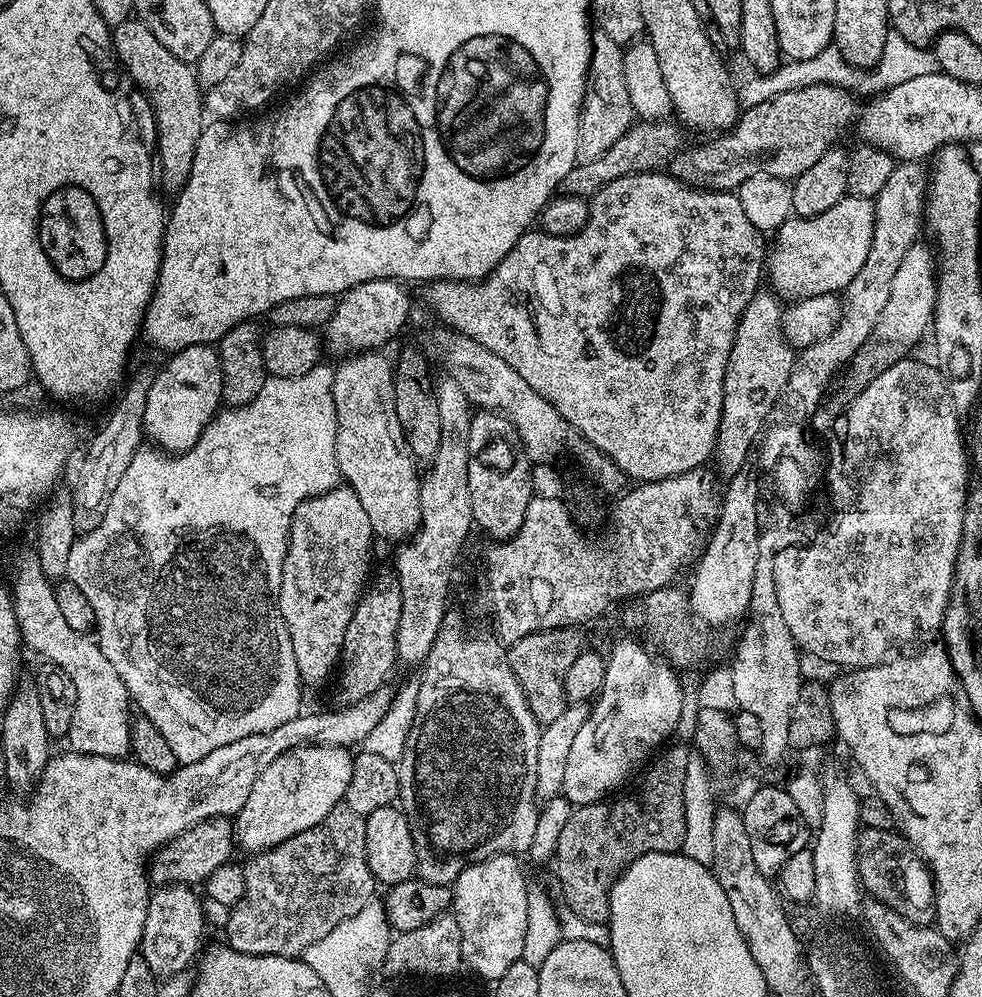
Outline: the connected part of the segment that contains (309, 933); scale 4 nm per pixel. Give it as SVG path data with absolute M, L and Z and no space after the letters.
M346 806L330 810L318 826L310 826L310 830L294 834L294 838L286 838L286 842L269 848L267 852L255 853L249 860L252 861L243 865L244 896L232 905L227 913L228 925L224 928L227 947L242 954L303 957L306 946L314 946L314 942L326 938L334 926L346 918L354 918L354 914L377 895L378 885L366 856L364 817Z

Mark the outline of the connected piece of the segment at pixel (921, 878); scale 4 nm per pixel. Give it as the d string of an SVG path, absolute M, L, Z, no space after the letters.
M861 827L856 833L856 869L860 871L860 883L863 891L873 900L880 900L898 914L913 922L924 922L934 912L934 885L932 873L927 864L920 859L916 849L896 830L878 830Z

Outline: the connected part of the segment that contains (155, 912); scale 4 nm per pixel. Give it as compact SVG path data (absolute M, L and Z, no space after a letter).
M172 884L157 887L149 895L146 922L138 952L150 966L150 970L154 970L157 978L171 978L187 973L192 959L194 964L197 957L201 955L200 943L204 940L204 914L193 892L195 891L189 885Z

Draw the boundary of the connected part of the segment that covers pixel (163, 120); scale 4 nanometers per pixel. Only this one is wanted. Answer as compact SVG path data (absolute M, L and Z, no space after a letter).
M133 18L113 28L112 48L129 81L135 87L137 84L152 103L152 116L156 119L154 152L158 157L158 176L162 188L164 184L169 194L175 194L190 178L190 166L194 166L194 150L206 123L202 85L196 79L193 65L174 58L174 54L170 54L170 50L166 50L166 46L154 38L150 26L140 20Z

